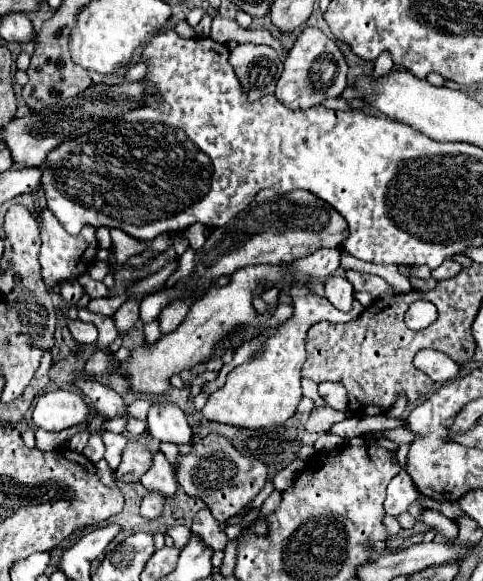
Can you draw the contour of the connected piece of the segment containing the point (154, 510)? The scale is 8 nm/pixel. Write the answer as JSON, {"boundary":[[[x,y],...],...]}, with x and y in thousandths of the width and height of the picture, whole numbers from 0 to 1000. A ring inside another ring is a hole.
{"boundary":[[[300,847],[296,864],[292,864],[292,885],[300,892],[329,892],[337,885],[337,871],[342,871],[342,854],[333,847]]]}

